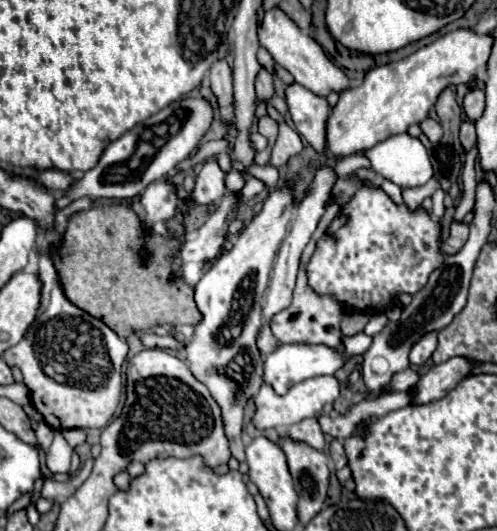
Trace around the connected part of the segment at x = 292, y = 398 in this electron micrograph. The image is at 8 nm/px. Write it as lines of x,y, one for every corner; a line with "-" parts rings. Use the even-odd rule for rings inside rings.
320,375
320,377
312,377
306,379
298,385
294,385
286,395
276,395
272,391
272,387
262,385
260,393
256,395
256,415
254,415
254,423
258,429
268,429
268,427
276,427
276,429
286,429
292,423
298,423
302,419
308,417
316,417
318,413
322,413
322,407
326,403
334,403
340,395
340,381
334,375

